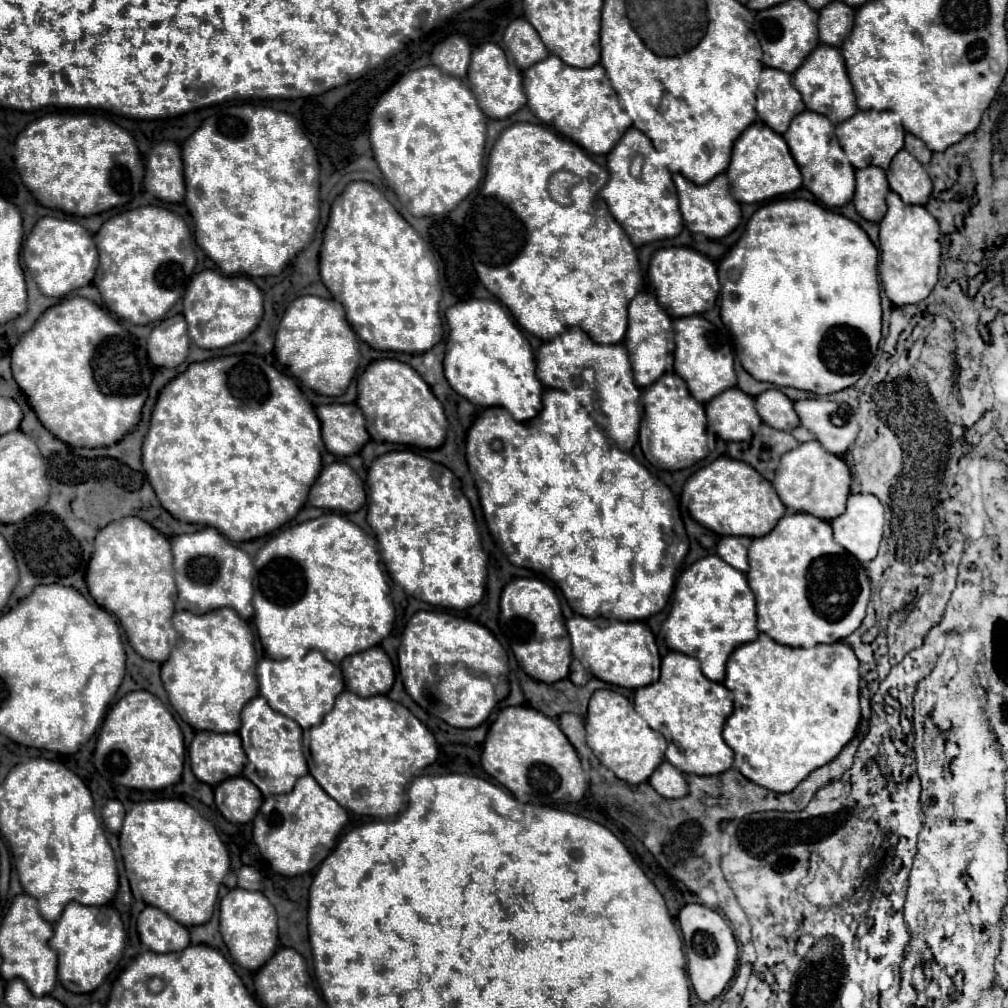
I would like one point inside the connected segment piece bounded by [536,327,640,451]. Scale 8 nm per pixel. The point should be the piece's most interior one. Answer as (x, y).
(568, 355)

